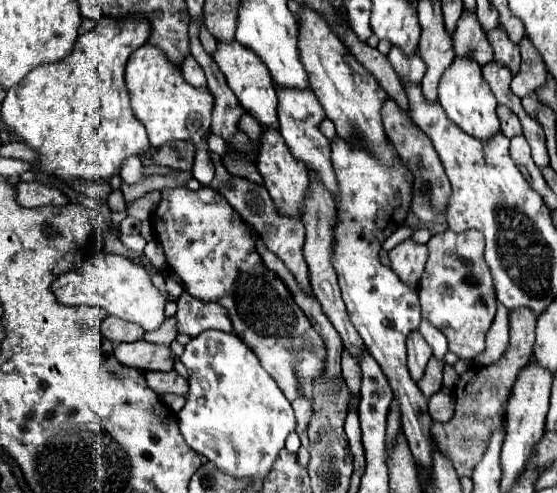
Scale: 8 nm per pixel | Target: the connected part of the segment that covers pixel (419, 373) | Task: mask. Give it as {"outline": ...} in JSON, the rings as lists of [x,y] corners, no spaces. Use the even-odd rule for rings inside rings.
{"outline":[[[413,331],[407,337],[407,357],[409,357],[407,365],[409,365],[411,379],[419,381],[423,377],[429,357],[431,357],[431,347],[427,345],[427,341],[423,339],[423,335],[419,331]]]}

